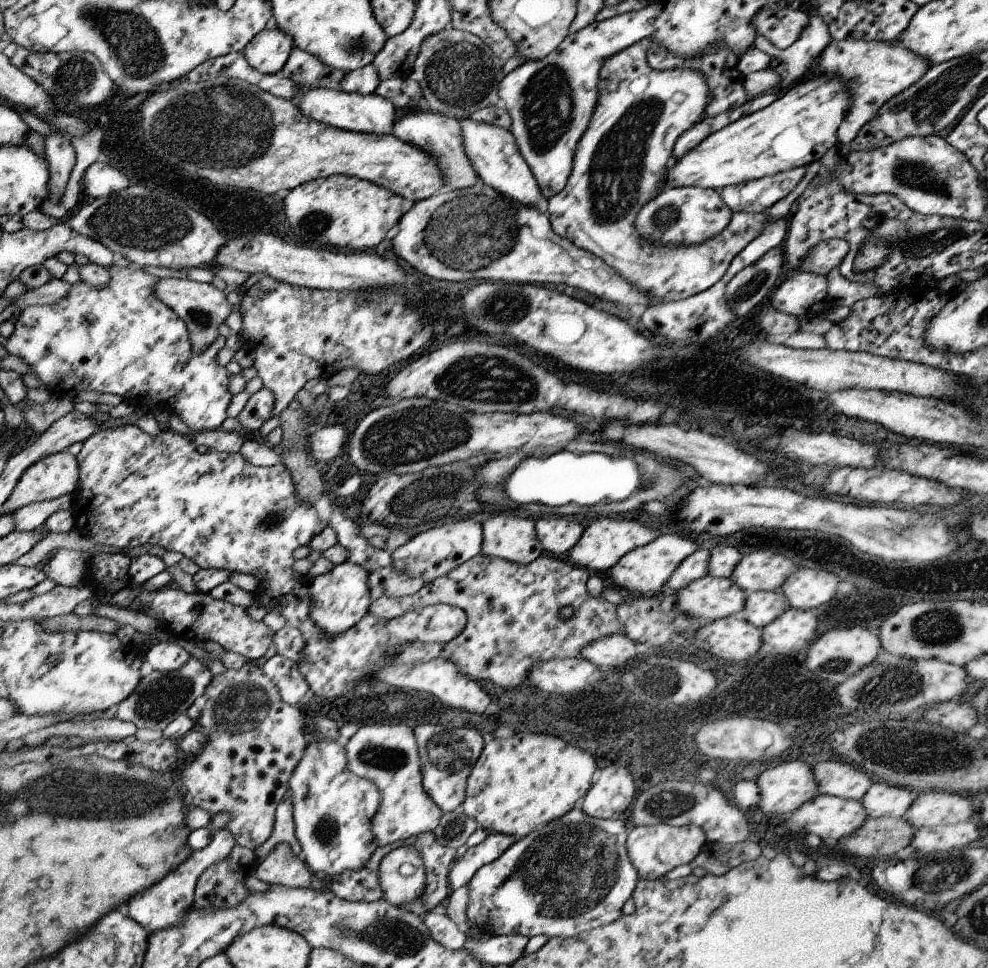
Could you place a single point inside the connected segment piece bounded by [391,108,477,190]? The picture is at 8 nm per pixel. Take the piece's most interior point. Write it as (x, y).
(440, 137)

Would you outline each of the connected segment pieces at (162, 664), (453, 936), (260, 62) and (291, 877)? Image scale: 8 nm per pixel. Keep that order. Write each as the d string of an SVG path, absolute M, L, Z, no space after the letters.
M159 642L157 646L149 648L149 652L145 654L145 660L153 668L153 672L181 670L189 658L191 658L191 654L189 654L189 648L185 642L179 642L179 644Z
M433 910L429 914L423 914L421 918L423 918L423 924L427 926L431 938L437 940L441 946L445 946L447 950L453 950L453 952L463 948L463 942L467 940L467 936L457 930L457 924L453 924L445 916L445 912Z
M261 30L255 34L247 46L241 50L245 54L245 60L249 62L251 70L257 70L265 76L273 76L279 70L283 70L289 54L293 50L291 36L283 34L281 30Z
M289 844L275 846L263 862L255 868L255 878L269 886L287 886L287 888L311 888L325 890L327 882L317 880L305 862L295 858Z

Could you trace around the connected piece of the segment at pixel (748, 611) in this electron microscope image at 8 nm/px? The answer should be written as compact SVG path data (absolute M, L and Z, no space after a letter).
M775 590L775 592L747 592L745 596L747 596L745 606L739 612L739 616L757 628L769 626L773 620L777 620L789 608L787 598L779 590Z

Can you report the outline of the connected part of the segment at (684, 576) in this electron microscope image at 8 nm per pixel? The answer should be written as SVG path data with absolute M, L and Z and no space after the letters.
M697 548L693 554L689 554L689 558L685 558L683 562L679 562L677 570L673 570L673 574L667 580L667 588L673 592L679 592L683 586L707 576L707 564L709 564L709 550L707 548Z

